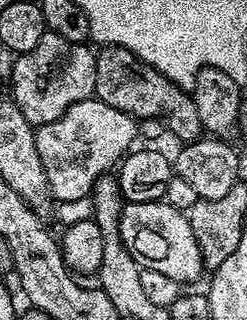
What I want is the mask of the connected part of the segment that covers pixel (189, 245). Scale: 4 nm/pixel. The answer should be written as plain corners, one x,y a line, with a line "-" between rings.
166,202
125,203
120,219
120,233
126,250
130,250
141,268
158,270
182,286
195,285
192,283
200,275
205,275
204,259
200,257
200,247
187,215

